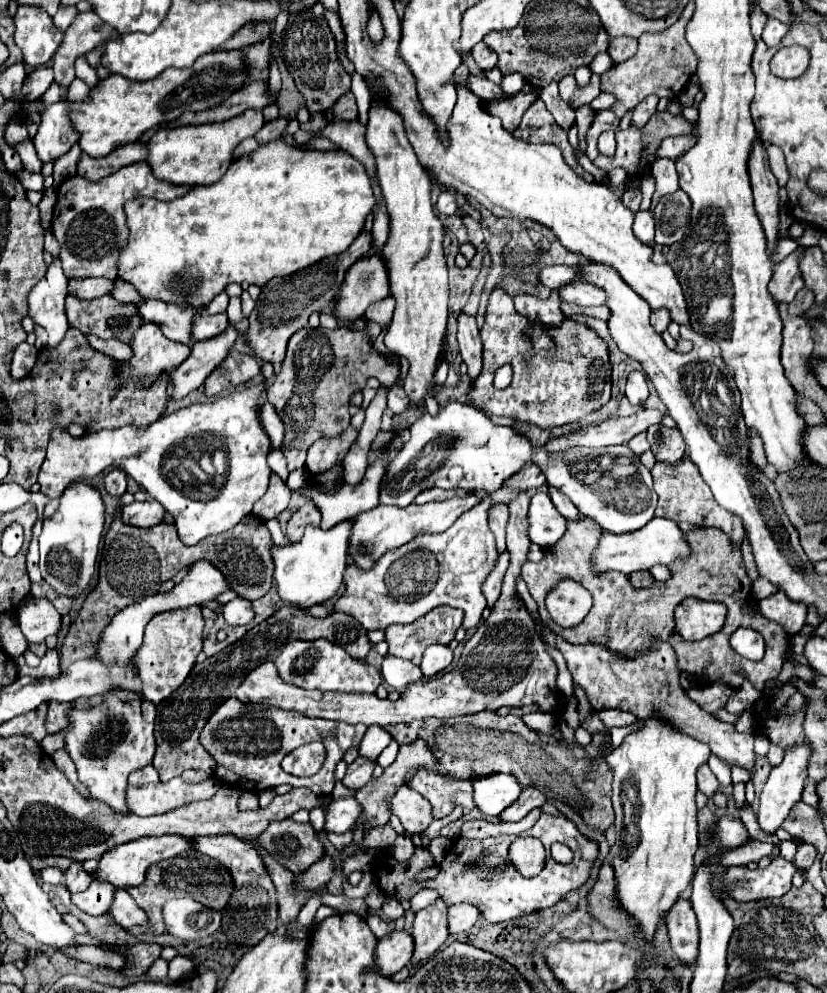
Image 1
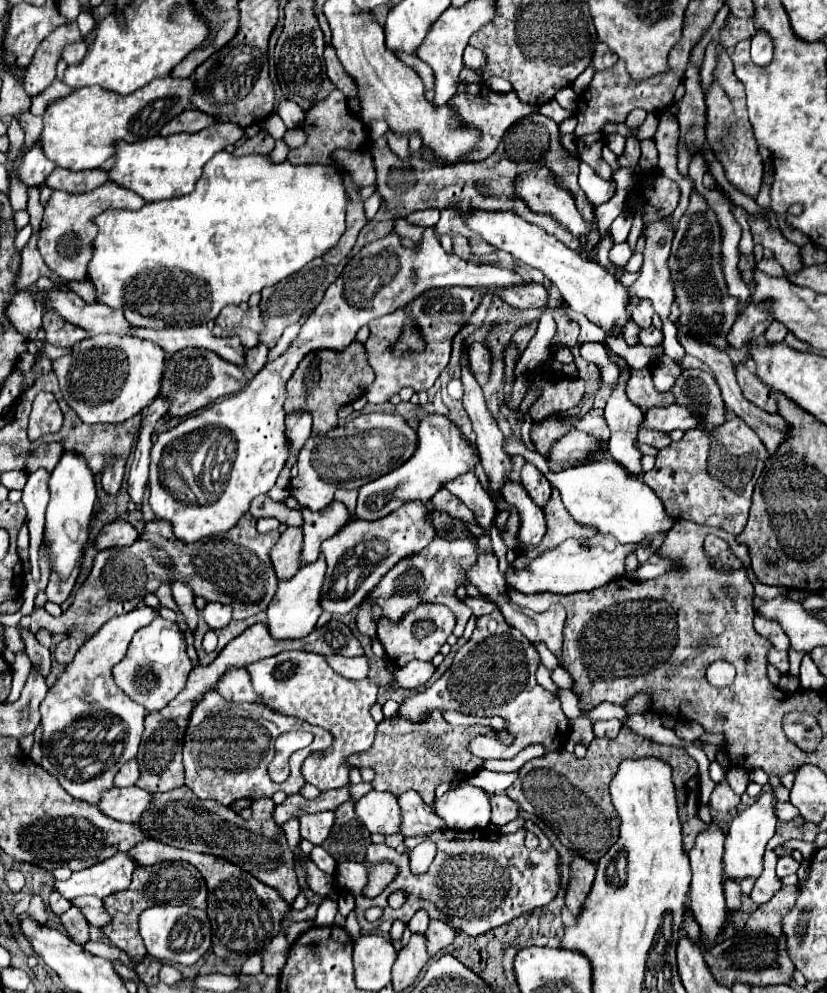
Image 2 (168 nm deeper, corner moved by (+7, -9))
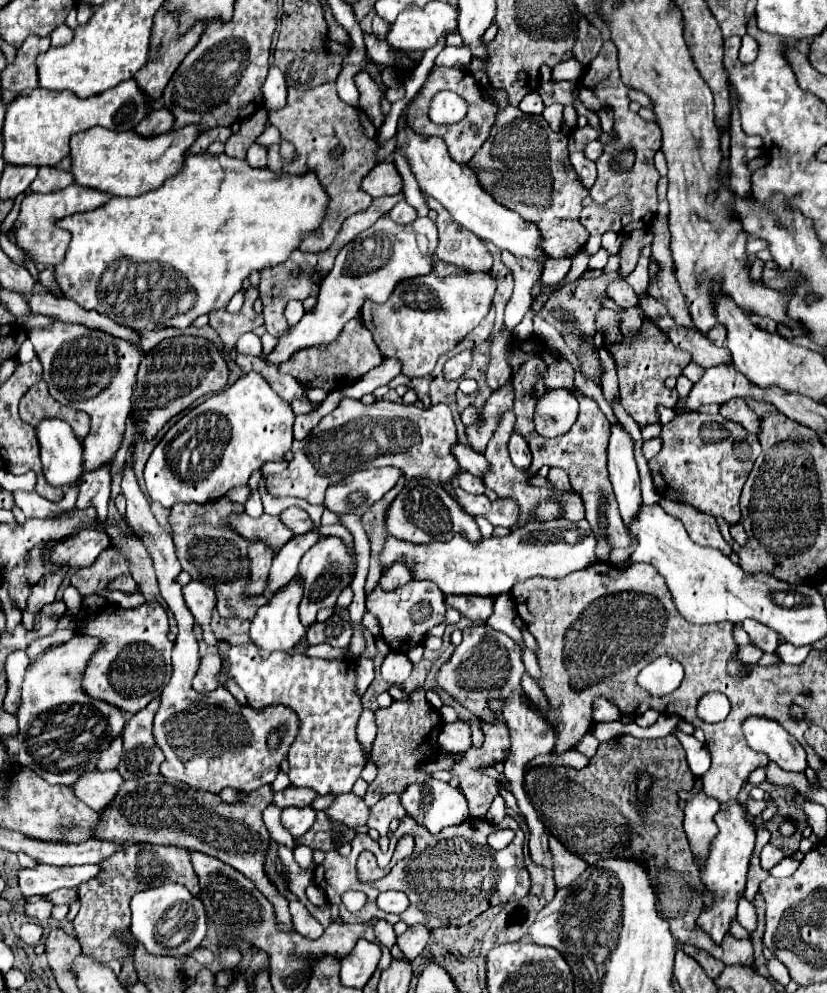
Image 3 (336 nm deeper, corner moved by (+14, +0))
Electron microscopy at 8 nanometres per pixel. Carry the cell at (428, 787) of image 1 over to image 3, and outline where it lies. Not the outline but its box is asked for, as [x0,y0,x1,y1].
[368,795,406,835]

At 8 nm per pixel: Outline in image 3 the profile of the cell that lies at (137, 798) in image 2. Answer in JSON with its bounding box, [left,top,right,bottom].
[70,769,122,811]

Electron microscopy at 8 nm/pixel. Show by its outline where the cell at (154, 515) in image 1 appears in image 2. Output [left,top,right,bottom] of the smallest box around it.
[95,520,139,550]

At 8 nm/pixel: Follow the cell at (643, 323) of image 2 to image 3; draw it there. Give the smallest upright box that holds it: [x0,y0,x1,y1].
[606,279,638,307]

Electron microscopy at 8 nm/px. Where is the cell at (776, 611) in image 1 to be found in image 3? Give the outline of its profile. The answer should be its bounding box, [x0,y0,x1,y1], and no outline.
[742,619,778,653]

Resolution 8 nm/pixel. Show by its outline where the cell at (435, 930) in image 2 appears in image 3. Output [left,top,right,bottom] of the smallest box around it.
[398,925,430,961]

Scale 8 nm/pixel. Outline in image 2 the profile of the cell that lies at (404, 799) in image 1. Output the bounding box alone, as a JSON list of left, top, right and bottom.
[355,790,401,834]

